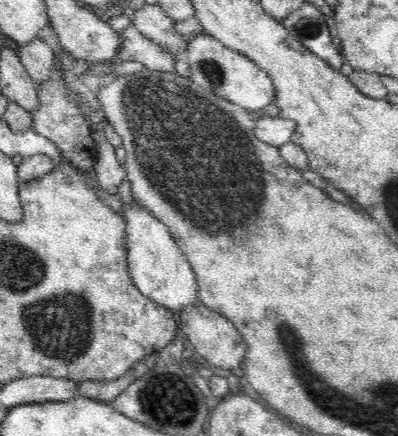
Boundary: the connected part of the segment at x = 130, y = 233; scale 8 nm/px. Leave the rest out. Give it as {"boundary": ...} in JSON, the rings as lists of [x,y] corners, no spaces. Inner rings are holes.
{"boundary":[[[133,200],[129,207],[124,207],[124,232],[127,234],[128,272],[132,275],[133,284],[146,298],[172,312],[182,312],[182,308],[199,302],[196,275],[163,222]]]}

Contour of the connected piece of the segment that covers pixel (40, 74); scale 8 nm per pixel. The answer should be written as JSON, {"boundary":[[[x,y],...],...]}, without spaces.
{"boundary":[[[36,37],[28,46],[19,48],[18,53],[25,69],[37,86],[48,82],[52,74],[54,55],[46,42]]]}

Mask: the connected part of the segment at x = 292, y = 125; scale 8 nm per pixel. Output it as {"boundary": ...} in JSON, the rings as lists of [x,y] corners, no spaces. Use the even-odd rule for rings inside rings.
{"boundary":[[[265,115],[256,121],[255,134],[258,139],[270,146],[280,148],[292,140],[296,133],[297,124],[293,120],[282,117]]]}

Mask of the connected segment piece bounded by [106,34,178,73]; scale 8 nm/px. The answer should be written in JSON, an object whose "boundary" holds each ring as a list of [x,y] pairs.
{"boundary":[[[142,34],[142,36],[146,38],[146,44],[122,44],[120,52],[106,62],[136,61],[155,71],[174,73],[178,58],[174,57],[168,49],[164,49],[150,40],[146,35]]]}

